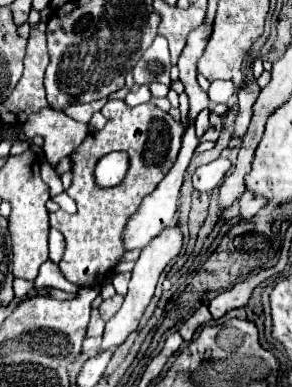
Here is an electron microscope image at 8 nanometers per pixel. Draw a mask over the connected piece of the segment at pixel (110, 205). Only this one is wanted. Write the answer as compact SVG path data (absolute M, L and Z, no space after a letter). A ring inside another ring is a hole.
M115 99L107 101L103 115L109 119L101 131L87 135L85 143L71 155L73 159L73 185L67 189L67 195L75 199L77 213L69 215L65 211L51 213L51 227L63 233L67 247L59 269L63 277L79 287L95 285L113 265L123 257L123 229L127 219L137 211L143 197L149 195L165 173L173 167L177 153L181 149L183 125L175 121L169 113L157 109L153 103L143 103L129 107L125 101ZM111 151L129 153L129 171L127 177L115 187L99 187L93 177L95 161Z

